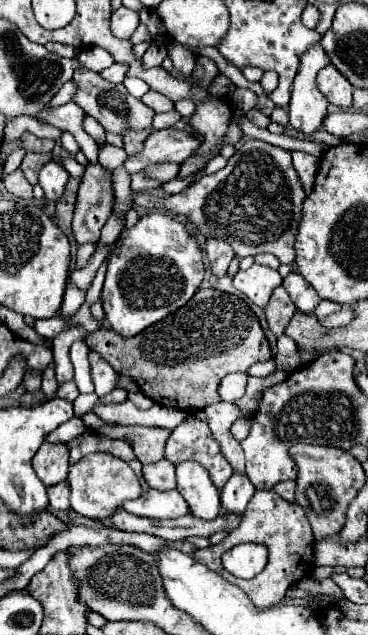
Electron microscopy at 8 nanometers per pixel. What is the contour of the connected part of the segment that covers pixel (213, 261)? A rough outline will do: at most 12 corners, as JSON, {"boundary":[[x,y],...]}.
{"boundary":[[221,239],[205,243],[207,267],[225,277],[233,249]]}

